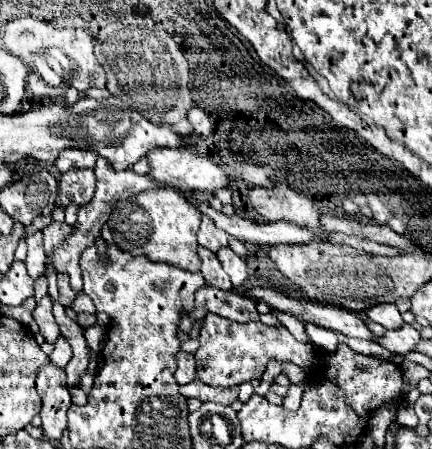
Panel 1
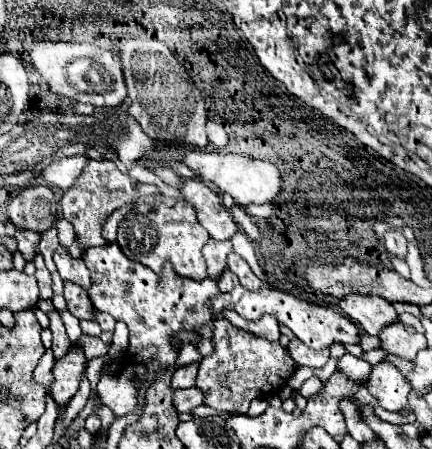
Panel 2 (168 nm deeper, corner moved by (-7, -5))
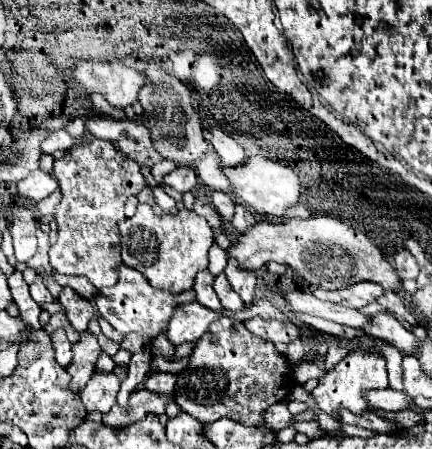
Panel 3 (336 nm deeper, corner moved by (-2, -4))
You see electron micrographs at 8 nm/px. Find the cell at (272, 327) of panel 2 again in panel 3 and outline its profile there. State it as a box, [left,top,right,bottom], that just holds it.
[245,318,303,344]

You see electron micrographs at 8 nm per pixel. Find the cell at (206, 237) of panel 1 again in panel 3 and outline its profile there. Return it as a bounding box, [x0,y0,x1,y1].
[193,268,221,308]

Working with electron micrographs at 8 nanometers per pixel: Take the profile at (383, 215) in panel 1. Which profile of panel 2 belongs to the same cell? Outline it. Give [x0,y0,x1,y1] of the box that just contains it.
[384,233,408,259]

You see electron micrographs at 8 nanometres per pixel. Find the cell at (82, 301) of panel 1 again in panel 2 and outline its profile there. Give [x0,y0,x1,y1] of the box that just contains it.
[60,311,82,343]

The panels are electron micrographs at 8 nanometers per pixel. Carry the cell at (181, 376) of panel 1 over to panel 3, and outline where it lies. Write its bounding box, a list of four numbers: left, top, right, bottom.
[145,372,177,394]

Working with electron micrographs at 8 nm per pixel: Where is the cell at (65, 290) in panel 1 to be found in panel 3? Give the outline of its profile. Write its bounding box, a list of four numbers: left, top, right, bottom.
[59,286,95,332]

